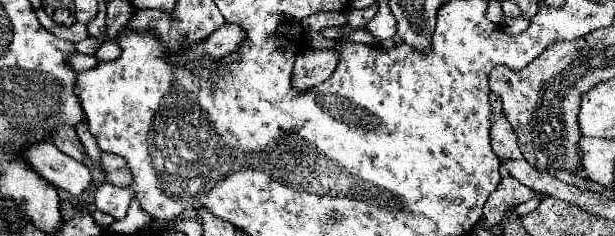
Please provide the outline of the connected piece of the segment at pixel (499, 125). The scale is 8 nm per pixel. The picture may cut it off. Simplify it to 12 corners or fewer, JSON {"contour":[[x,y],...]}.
{"contour":[[491,96],[495,112],[491,124],[491,146],[495,154],[523,158],[513,128],[509,126],[501,98]]}

